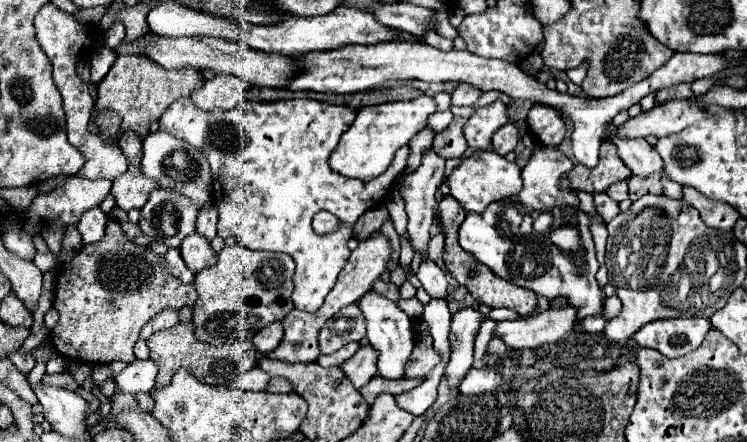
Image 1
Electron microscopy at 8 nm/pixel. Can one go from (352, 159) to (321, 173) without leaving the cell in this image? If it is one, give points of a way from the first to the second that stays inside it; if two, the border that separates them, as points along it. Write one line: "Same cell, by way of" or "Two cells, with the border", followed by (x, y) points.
Two cells, with the border (345, 133), (341, 136), (337, 147), (332, 151), (328, 161), (329, 166), (335, 172), (341, 174), (341, 176), (345, 176), (345, 178), (369, 182)

